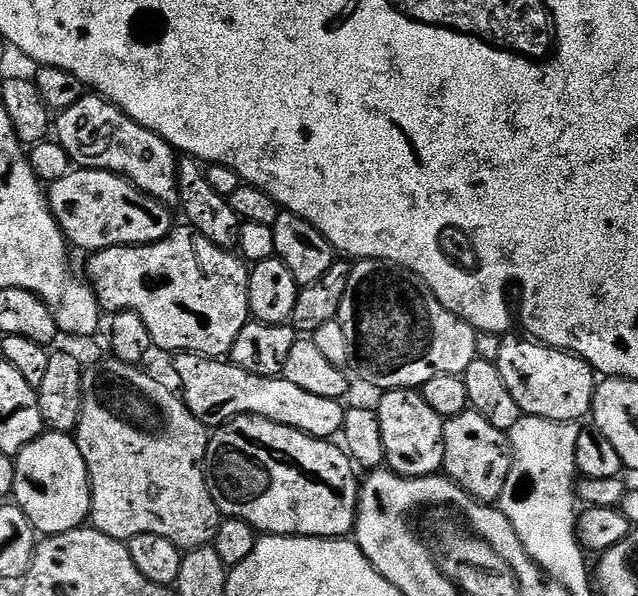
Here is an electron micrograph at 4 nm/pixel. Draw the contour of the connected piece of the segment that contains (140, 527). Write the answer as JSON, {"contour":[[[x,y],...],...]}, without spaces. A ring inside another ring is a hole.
{"contour":[[[104,359],[97,365],[88,366],[84,370],[83,379],[83,411],[75,430],[77,446],[83,451],[83,459],[87,463],[89,472],[89,486],[91,487],[91,525],[116,541],[128,542],[135,535],[163,535],[163,539],[171,539],[175,547],[183,551],[190,549],[204,549],[212,546],[215,535],[219,531],[223,520],[221,513],[215,507],[215,499],[211,499],[211,491],[205,482],[205,456],[209,446],[210,430],[187,408],[184,401],[176,392],[173,393],[161,381],[156,381],[149,373],[144,373],[143,368],[136,365],[128,365],[116,359]]]}

